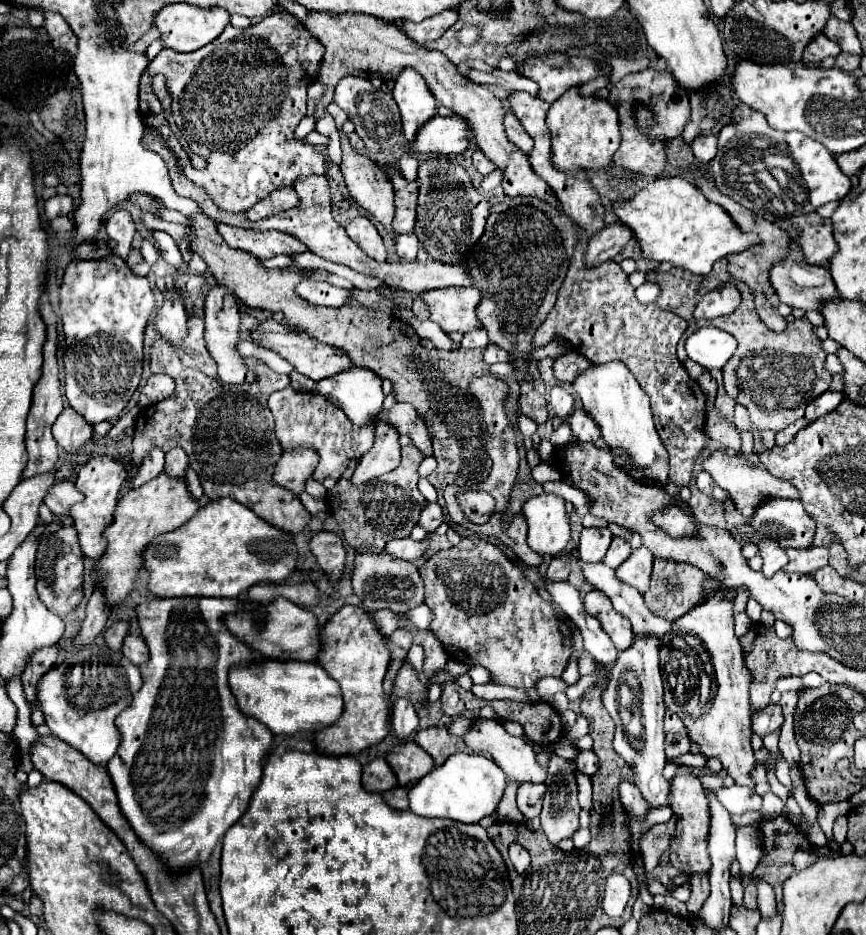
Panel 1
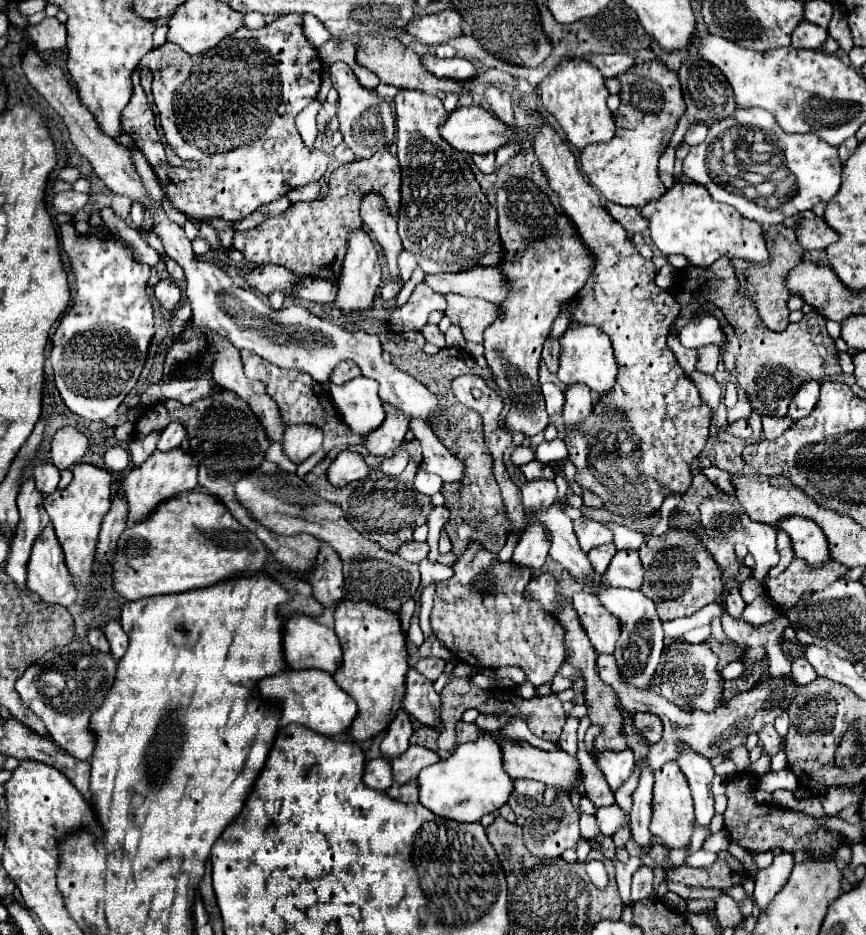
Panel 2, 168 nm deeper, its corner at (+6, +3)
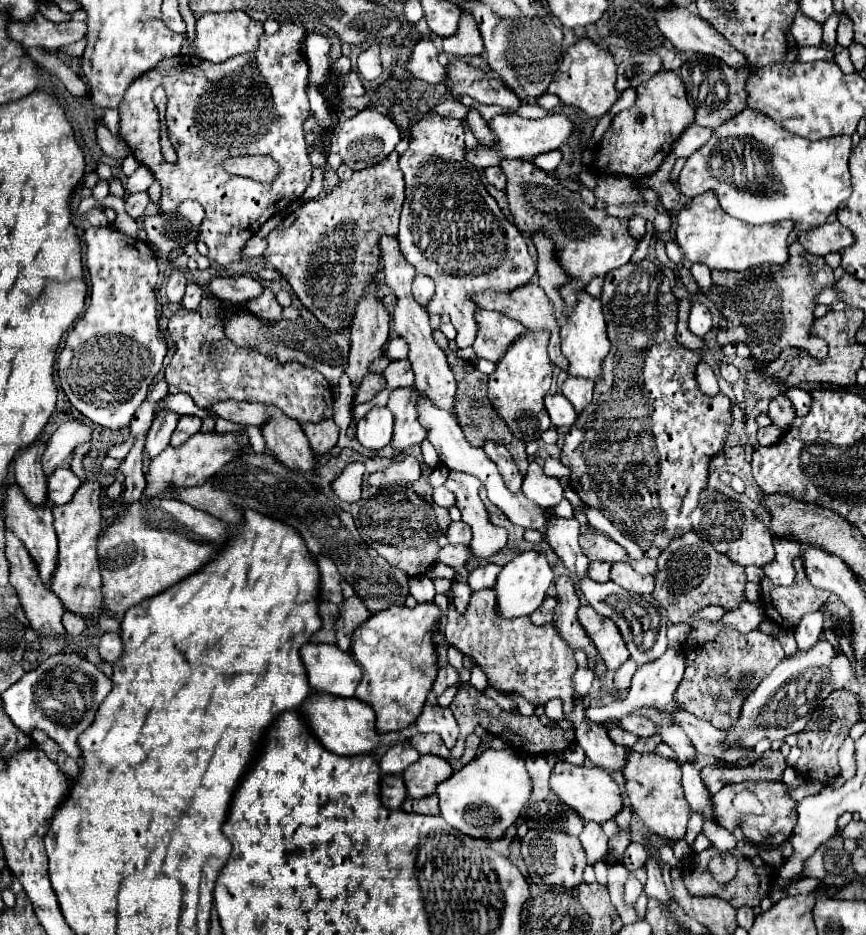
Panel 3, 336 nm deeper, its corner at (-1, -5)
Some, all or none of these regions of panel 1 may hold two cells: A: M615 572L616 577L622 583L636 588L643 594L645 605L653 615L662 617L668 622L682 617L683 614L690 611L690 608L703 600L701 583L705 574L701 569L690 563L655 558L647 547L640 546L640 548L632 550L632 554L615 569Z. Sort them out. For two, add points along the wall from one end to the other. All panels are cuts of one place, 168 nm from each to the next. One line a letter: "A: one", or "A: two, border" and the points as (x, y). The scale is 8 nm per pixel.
A: two, border (655, 558), (652, 564), (648, 588), (642, 593)

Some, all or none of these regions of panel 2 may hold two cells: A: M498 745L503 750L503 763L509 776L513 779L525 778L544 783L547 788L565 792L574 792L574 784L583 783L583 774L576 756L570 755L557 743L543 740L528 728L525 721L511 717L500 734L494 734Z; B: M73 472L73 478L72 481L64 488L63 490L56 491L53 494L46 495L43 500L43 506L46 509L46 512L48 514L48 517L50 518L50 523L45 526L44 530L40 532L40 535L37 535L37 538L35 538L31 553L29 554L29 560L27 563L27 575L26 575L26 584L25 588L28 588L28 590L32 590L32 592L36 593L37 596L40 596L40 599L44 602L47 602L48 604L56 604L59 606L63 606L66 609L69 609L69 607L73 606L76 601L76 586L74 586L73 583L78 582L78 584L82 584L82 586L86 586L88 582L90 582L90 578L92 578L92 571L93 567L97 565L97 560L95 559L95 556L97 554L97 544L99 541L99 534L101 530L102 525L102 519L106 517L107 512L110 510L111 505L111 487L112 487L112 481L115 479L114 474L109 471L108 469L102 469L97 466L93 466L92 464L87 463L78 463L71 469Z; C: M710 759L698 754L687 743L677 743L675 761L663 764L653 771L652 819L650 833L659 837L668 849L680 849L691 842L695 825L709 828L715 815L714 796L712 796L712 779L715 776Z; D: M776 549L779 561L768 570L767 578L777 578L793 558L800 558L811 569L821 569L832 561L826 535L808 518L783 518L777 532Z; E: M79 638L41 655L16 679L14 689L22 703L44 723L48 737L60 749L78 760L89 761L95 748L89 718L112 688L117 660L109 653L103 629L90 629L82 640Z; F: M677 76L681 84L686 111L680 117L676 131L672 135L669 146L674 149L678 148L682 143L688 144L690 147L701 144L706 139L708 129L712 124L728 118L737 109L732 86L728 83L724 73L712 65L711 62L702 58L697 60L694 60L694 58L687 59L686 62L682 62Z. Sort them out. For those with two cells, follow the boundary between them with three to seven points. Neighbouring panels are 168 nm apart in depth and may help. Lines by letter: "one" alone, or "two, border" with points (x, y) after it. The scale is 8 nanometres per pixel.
A: two, border (500, 734), (501, 737), (525, 740), (546, 750), (557, 747)
B: two, border (51, 522), (56, 540), (64, 557), (65, 568), (73, 582)
C: two, border (675, 761), (688, 784), (694, 806), (695, 824)
D: two, border (779, 529), (790, 539), (792, 552), (795, 557)
E: two, border (85, 636), (86, 640), (93, 647), (103, 653), (108, 653)
F: two, border (708, 127), (700, 122), (692, 124), (684, 132), (682, 136), (683, 142)

